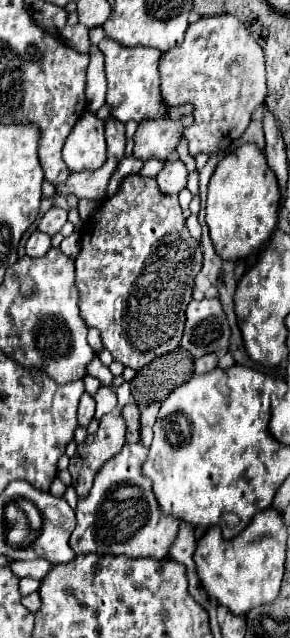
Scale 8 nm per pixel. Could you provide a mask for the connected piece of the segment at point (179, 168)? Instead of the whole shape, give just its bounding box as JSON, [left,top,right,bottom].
[157,159,187,195]

